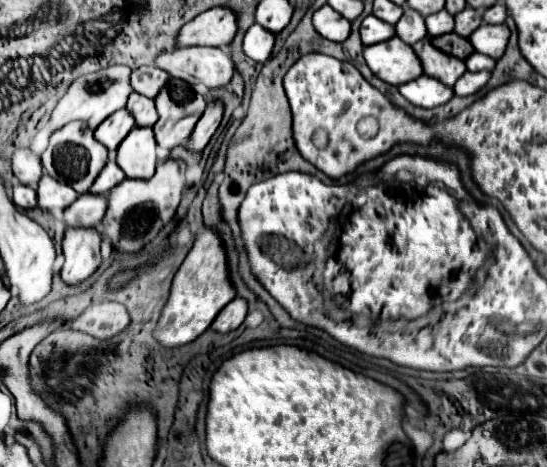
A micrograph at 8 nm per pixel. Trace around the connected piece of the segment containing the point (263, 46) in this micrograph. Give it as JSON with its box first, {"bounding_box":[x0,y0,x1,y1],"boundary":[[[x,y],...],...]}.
{"bounding_box":[243,24,275,64],"boundary":[[[253,24],[243,36],[243,52],[247,58],[263,64],[271,54],[273,42],[275,42],[273,32],[267,32],[259,24]]]}

